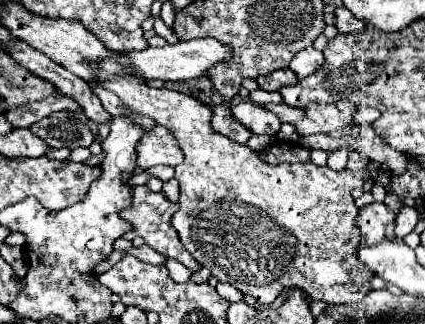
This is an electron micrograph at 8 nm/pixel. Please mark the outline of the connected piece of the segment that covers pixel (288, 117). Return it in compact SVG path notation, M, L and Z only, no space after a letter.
M270 103L270 105L266 105L266 109L272 111L272 113L276 113L282 123L298 123L298 121L302 121L306 117L304 109L288 109L286 103L280 103L280 105Z

